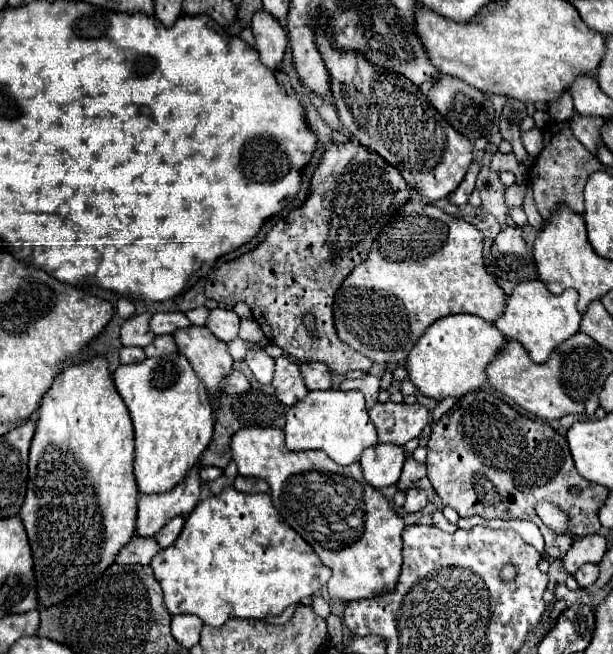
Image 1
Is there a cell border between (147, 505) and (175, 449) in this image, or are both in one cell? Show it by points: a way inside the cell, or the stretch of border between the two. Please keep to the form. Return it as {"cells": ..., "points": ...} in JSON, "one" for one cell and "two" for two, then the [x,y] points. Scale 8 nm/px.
{"cells":"two","points":[[141,493],[156,495],[172,490],[172,488],[181,484],[184,476],[188,475],[188,470],[199,463]]}

